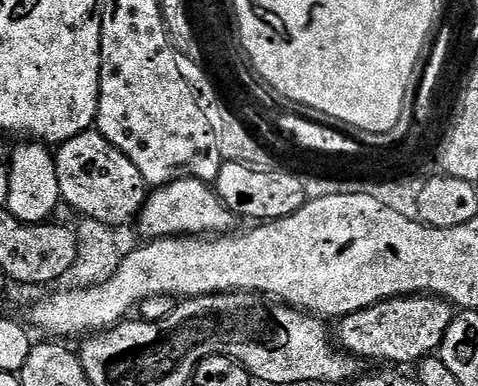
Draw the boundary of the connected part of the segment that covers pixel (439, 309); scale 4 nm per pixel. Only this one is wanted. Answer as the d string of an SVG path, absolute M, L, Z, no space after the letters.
M417 294L415 296L395 296L392 300L383 300L369 308L358 310L354 314L339 317L334 324L334 340L349 356L360 360L385 360L385 365L412 364L423 356L428 356L439 349L440 343L446 338L446 330L450 330L450 322L454 315L454 308L447 299L431 294Z

